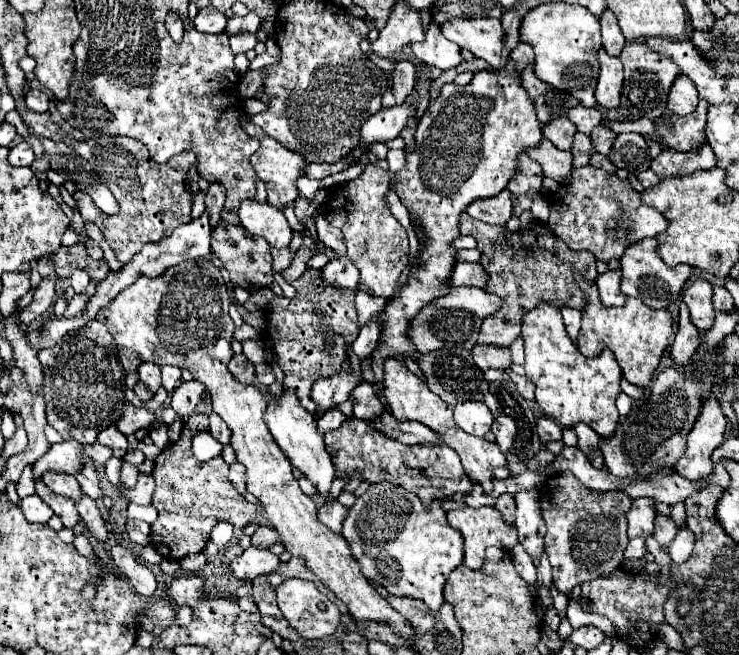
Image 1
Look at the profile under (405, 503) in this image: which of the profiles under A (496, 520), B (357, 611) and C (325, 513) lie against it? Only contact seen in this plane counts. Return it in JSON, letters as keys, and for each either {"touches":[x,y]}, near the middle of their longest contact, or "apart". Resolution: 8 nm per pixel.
{"A":{"touches":[461,536]},"B":{"touches":[355,558]},"C":{"touches":[343,520]}}

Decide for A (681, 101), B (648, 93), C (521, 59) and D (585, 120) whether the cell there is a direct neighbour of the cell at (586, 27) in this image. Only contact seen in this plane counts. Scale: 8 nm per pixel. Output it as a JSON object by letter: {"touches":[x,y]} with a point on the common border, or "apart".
{"A":"apart","B":"apart","C":{"touches":[531,47]},"D":{"touches":[587,106]}}

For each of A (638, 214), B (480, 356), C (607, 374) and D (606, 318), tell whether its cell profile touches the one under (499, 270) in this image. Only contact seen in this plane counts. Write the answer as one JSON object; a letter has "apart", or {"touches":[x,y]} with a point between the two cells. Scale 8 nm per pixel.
{"A":{"touches":[567,244]},"B":{"touches":[491,345]},"C":{"touches":[534,309]},"D":{"touches":[582,289]}}

